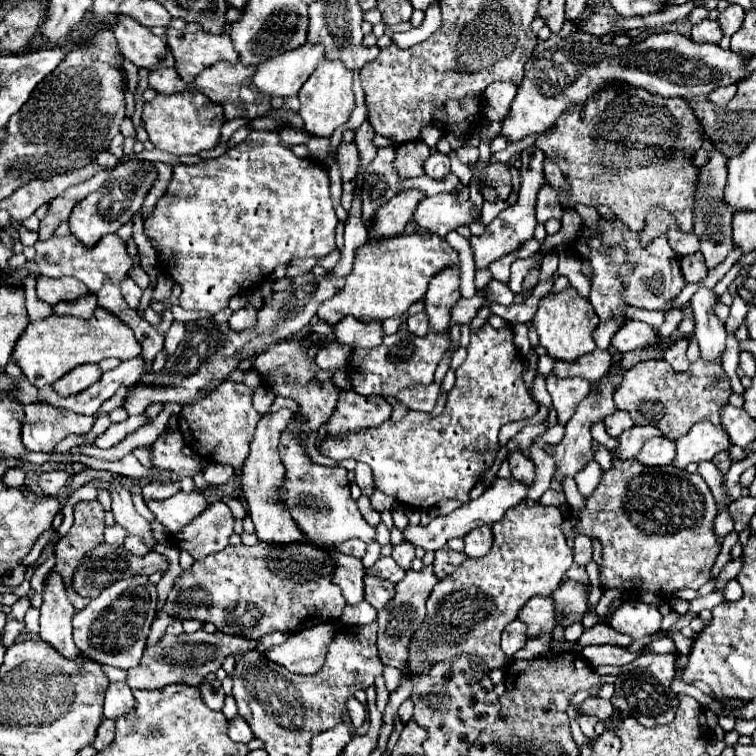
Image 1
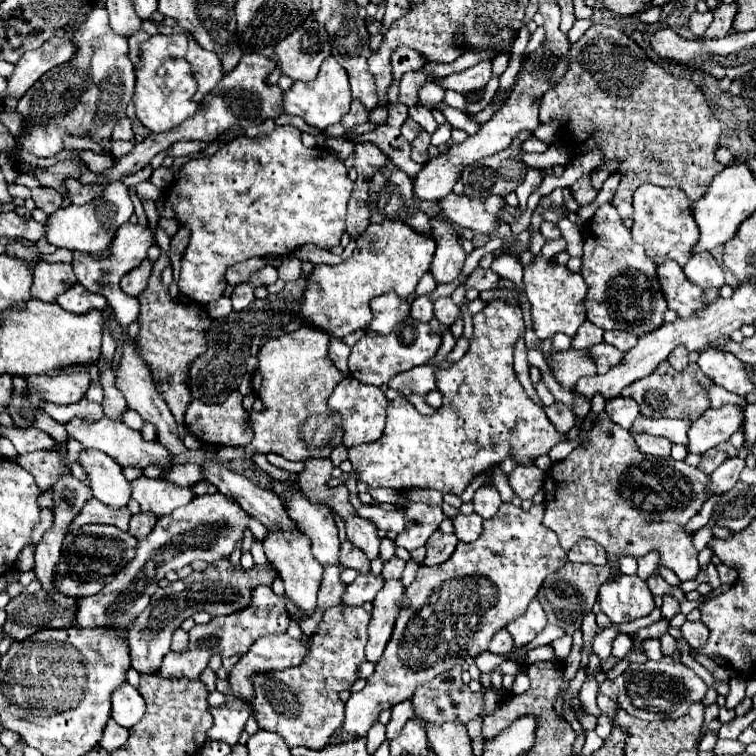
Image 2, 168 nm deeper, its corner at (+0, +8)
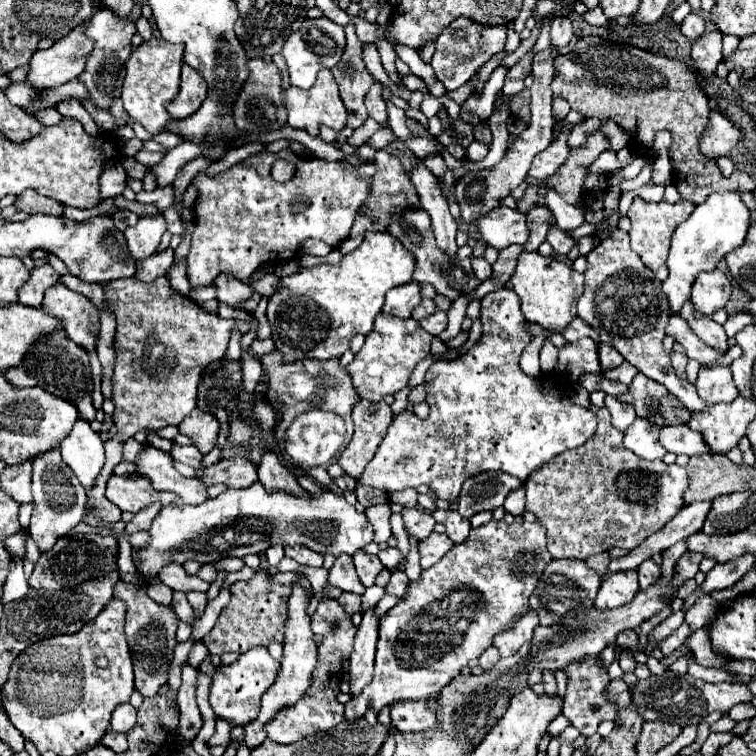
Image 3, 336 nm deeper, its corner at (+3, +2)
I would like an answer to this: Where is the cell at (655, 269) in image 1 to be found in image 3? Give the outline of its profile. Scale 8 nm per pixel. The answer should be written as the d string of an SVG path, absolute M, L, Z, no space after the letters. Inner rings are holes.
M687 303L687 307L683 307L681 317L687 319L687 323L691 325L691 329L695 331L695 335L701 341L705 341L709 347L715 347L721 353L727 353L727 349L729 349L727 335L719 323L715 323L713 319L703 319L703 317L695 315L695 309L691 307L691 303Z

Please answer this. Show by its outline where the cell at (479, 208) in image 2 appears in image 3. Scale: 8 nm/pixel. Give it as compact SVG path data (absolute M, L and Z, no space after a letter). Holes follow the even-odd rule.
M503 205L493 209L485 217L477 219L475 225L479 227L485 243L495 249L505 249L509 245L523 245L529 239L527 217Z

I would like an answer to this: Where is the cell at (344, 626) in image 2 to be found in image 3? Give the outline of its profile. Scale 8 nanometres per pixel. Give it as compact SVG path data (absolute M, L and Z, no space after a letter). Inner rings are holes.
M331 599L331 601L319 603L319 607L311 619L311 629L313 629L313 633L323 635L323 643L317 647L315 675L313 675L311 687L307 689L307 695L293 709L281 711L279 715L275 715L275 719L271 723L267 723L267 737L275 743L289 745L289 743L295 743L313 733L329 731L331 727L337 727L343 721L343 705L335 699L335 695L339 693L339 679L341 679L341 671L343 671L341 663L353 651L353 639L355 639L357 627L351 623L351 617L343 611L343 607L339 607L339 603L335 599ZM333 623L337 623L337 629L331 627Z

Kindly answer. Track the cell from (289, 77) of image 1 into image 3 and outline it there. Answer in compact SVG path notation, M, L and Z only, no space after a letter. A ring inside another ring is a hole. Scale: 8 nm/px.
M327 17L305 19L303 25L299 27L299 31L291 33L291 37L287 39L287 43L281 51L281 55L287 61L291 85L297 85L301 89L309 89L315 83L317 73L321 69L331 69L331 67L335 67L335 63L339 63L339 59L343 55L343 47L345 47L345 33L343 33L341 25L329 21Z

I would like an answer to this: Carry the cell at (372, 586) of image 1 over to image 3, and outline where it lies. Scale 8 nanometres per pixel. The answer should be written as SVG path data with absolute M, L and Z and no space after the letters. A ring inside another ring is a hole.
M341 593L337 597L339 605L345 609L347 615L353 615L353 613L359 613L361 609L361 597L359 595L351 595L351 593Z

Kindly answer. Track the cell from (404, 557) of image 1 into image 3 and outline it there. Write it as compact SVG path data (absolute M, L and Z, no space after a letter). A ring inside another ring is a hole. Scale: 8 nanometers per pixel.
M405 507L403 509L403 521L405 521L405 527L411 531L411 535L417 539L417 541L423 541L427 535L433 533L433 525L435 525L435 519L427 513L421 513L417 509L409 509Z

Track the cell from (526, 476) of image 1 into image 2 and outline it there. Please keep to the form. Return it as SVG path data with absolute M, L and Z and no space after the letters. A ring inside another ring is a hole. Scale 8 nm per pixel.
M518 465L510 475L508 475L510 487L520 499L532 499L532 495L542 487L544 483L544 471L538 467L526 467Z

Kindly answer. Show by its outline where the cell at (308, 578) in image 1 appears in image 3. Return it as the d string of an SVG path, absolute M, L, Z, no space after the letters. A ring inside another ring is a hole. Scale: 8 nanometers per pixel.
M119 581L115 585L115 597L123 599L127 603L127 623L125 623L125 635L133 657L133 669L135 669L135 689L143 697L155 697L157 691L167 685L169 667L173 661L173 649L177 645L175 631L177 631L177 617L169 607L155 603L143 587Z

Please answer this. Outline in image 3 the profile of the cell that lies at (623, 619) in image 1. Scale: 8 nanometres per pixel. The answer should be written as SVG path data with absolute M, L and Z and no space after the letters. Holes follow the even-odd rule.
M619 571L607 573L595 599L597 609L613 609L623 603L629 603L639 589L637 571Z

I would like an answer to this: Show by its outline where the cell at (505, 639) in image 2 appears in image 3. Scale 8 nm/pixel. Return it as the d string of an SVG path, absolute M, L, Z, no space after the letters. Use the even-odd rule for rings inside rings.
M489 647L489 649L479 657L479 667L485 669L485 671L489 671L497 661L499 661L499 653L495 651L495 647Z

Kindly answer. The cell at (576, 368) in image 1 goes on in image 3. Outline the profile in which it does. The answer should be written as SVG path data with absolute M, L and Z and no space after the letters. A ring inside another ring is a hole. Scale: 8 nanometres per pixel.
M623 363L623 365L619 365L615 371L607 371L607 373L603 373L603 375L607 375L607 379L615 379L615 381L621 381L621 383L625 383L625 385L629 385L631 381L633 381L633 377L637 375L637 371L635 371L635 367L631 367L631 363Z

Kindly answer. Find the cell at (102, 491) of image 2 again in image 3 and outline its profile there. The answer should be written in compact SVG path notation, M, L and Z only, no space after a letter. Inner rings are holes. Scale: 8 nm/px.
M77 419L67 439L61 443L63 461L75 471L79 481L85 489L91 489L95 483L103 463L105 463L105 449L101 437L89 427L87 421Z

